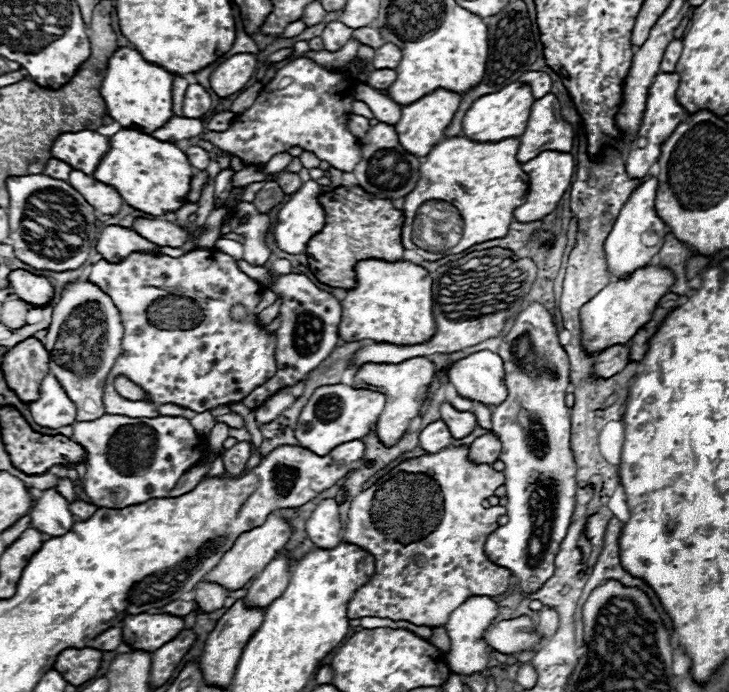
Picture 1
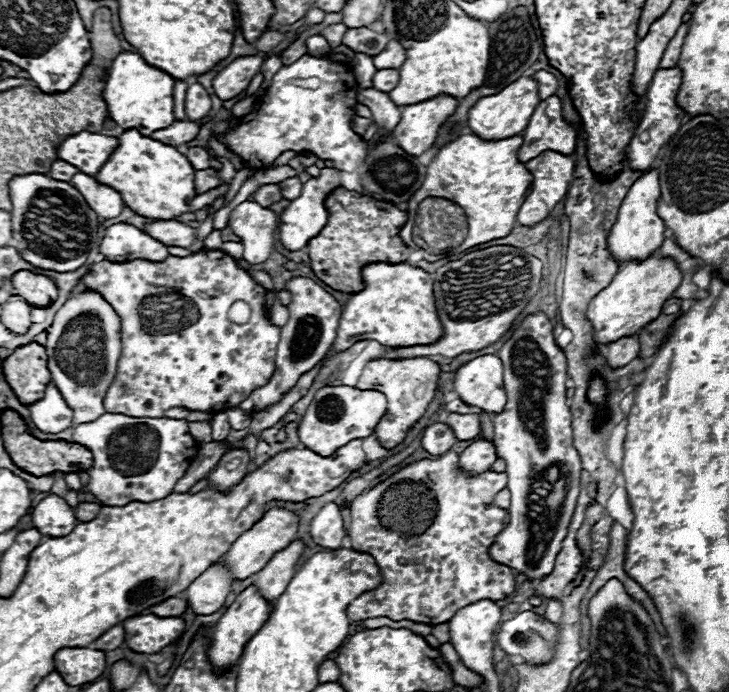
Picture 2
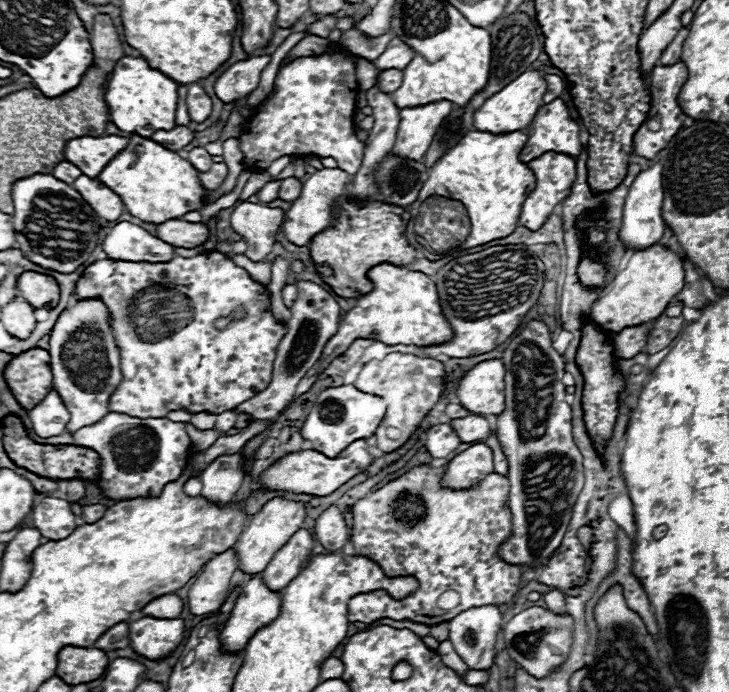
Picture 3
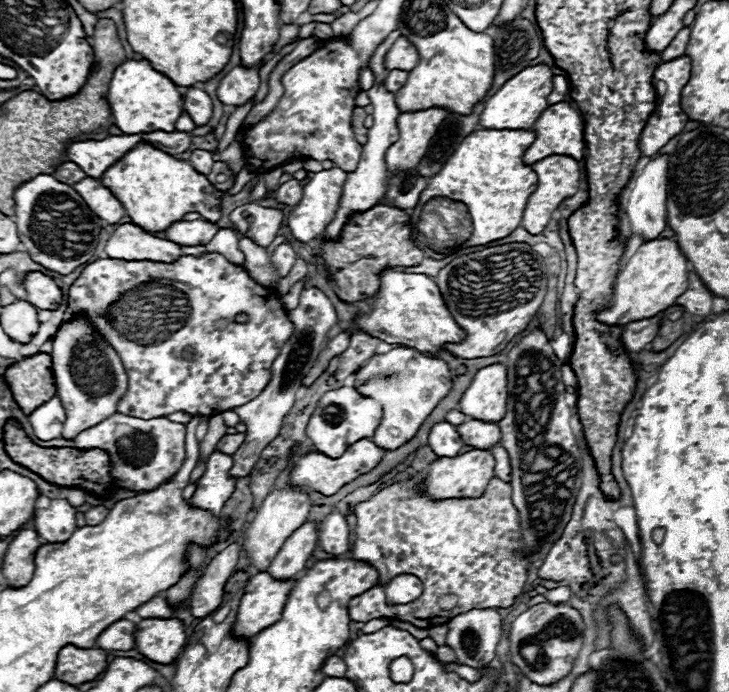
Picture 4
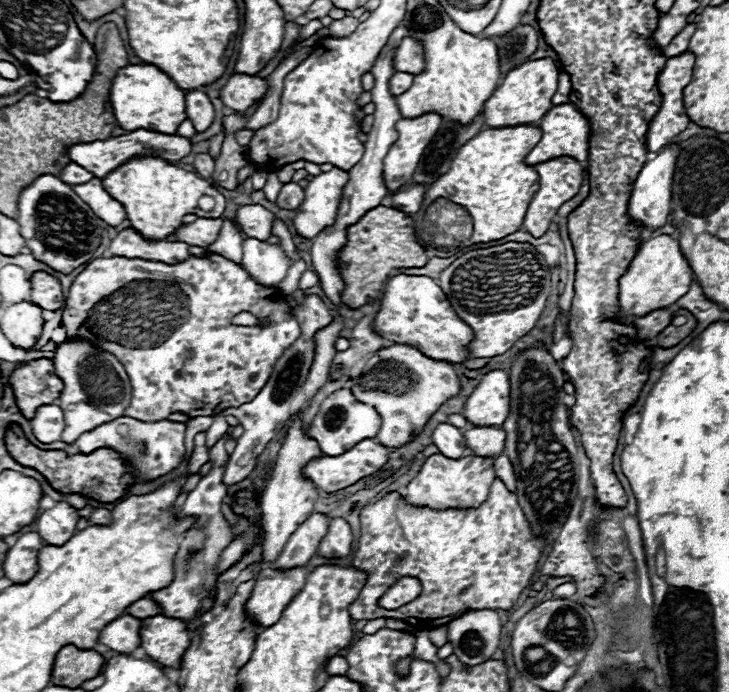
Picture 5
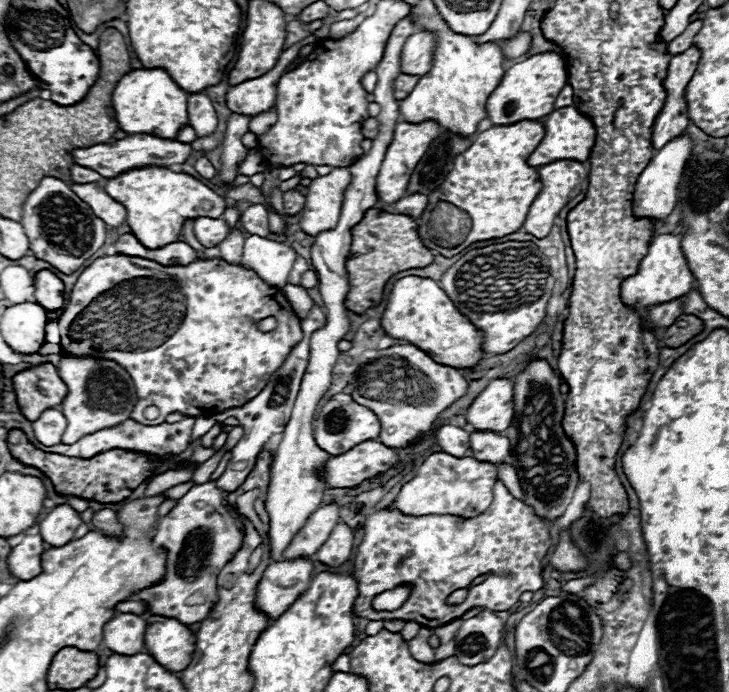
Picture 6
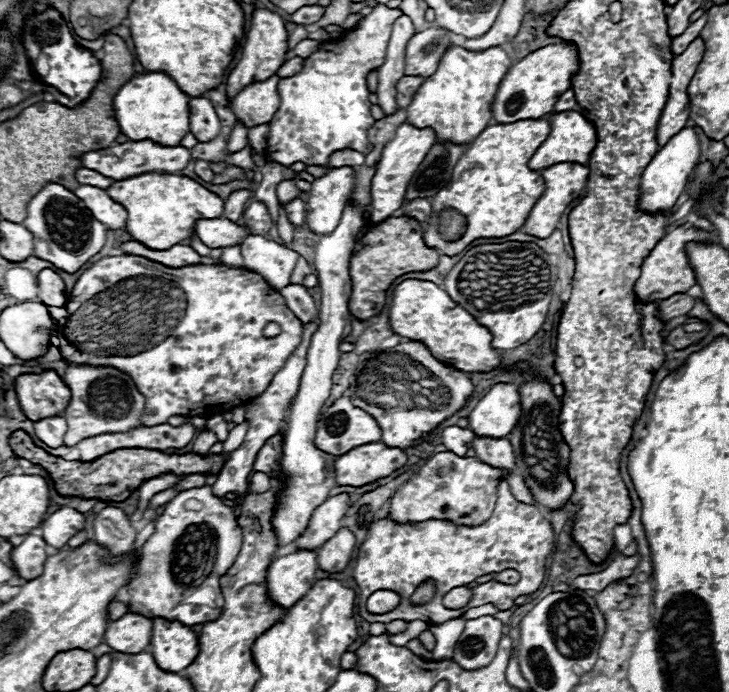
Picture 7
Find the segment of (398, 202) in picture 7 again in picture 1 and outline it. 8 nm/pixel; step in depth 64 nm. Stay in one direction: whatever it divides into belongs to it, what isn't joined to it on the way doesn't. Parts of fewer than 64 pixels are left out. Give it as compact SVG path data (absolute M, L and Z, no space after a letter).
M436 90L408 106L402 106L402 118L396 124L396 134L398 134L404 150L408 150L410 154L416 154L416 156L426 156L432 150L432 146L444 136L444 126L448 126L448 122L454 118L454 114L460 106L460 98L462 96L456 92Z

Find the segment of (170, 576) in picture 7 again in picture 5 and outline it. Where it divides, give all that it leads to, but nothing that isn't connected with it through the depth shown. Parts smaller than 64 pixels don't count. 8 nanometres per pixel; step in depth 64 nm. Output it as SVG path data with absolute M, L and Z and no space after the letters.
M218 440L210 448L210 460L214 460L214 468L208 476L204 476L198 486L188 494L184 506L176 512L176 518L194 516L192 528L184 534L182 542L178 544L178 552L174 556L174 580L156 592L150 592L146 598L152 598L160 608L164 616L178 618L178 620L194 620L200 612L200 604L206 598L206 592L214 588L216 574L214 566L220 562L222 552L232 542L232 530L222 514L222 500L228 494L228 488L222 484L224 464L228 462L228 454L224 450L224 440Z

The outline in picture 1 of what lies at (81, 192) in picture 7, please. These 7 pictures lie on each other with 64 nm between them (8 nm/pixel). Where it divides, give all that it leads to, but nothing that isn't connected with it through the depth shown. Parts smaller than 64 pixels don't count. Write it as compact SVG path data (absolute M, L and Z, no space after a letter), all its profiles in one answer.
M72 170L70 178L68 178L70 186L76 186L76 190L80 190L80 194L84 194L86 202L96 208L100 214L110 214L116 216L124 204L122 196L118 194L116 188L106 186L98 180L94 180L92 176L80 172L80 170Z

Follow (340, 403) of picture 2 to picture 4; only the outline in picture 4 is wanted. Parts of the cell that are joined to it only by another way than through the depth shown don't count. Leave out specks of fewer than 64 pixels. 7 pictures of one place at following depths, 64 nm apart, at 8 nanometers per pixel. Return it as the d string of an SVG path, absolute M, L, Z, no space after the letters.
M342 386L338 390L326 392L320 398L314 414L310 416L306 436L314 442L314 448L318 452L328 454L330 458L338 458L352 442L358 442L360 438L372 438L380 420L382 420L382 406L378 402L360 396L354 388Z

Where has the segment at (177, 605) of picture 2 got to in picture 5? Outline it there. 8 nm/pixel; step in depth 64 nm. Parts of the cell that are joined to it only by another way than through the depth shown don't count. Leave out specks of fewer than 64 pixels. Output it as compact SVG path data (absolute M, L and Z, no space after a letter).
M142 598L142 600L134 602L134 604L130 604L126 608L126 612L128 614L136 614L136 618L148 618L148 616L160 614L160 606L154 600L150 600L150 598Z

